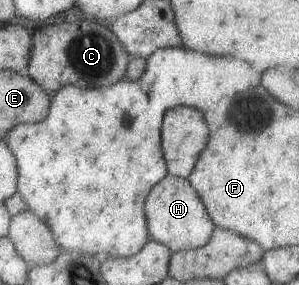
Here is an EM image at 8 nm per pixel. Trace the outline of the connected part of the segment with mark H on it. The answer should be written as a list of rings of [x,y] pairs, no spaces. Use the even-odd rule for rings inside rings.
[[[168,173],[152,186],[152,190],[145,198],[143,209],[147,218],[150,240],[164,244],[171,253],[196,250],[204,246],[215,227],[188,179],[175,177]]]

